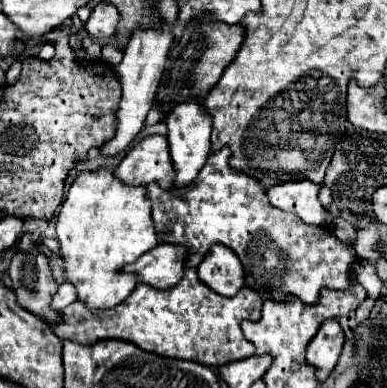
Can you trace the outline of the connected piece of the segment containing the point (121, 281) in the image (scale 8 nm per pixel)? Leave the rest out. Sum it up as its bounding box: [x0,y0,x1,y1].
[56,168,158,308]

